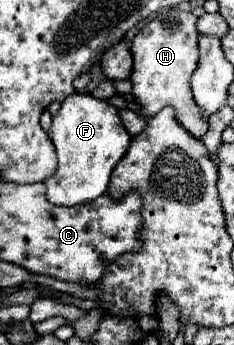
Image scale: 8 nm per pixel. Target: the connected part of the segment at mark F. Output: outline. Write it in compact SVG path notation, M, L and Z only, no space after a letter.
M75 92L53 116L49 136L57 152L57 172L47 178L47 200L57 206L77 206L101 196L109 186L109 176L131 146L133 136L125 130L119 110L107 100Z

